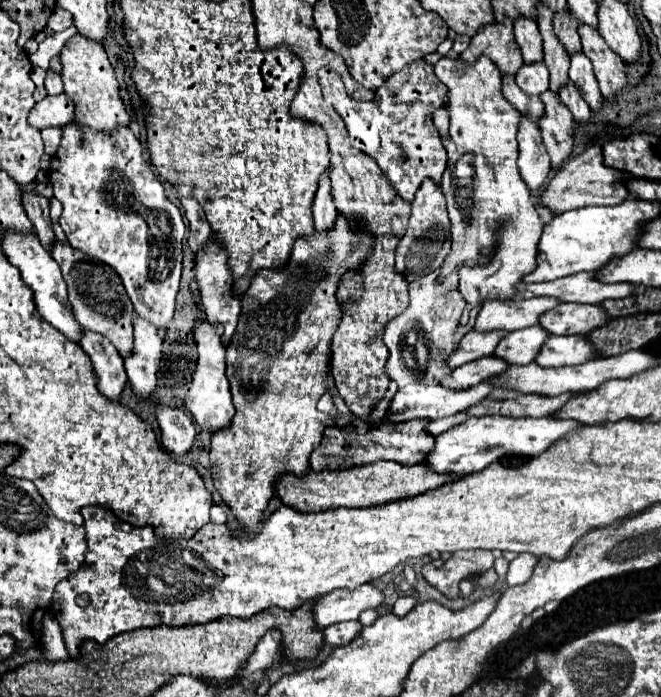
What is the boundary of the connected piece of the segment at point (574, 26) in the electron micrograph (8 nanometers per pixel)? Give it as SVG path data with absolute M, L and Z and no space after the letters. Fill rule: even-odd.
M554 14L554 20L552 20L552 26L554 26L554 34L556 38L562 42L562 46L566 48L566 52L572 56L572 54L578 54L582 50L580 46L580 38L578 38L578 26L580 22L570 16L566 18L564 14Z

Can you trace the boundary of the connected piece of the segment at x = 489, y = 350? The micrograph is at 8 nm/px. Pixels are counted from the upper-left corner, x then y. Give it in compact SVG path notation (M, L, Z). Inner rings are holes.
M470 330L458 350L448 358L448 366L450 368L458 368L466 362L472 362L472 360L480 360L484 356L492 356L494 354L494 348L498 346L498 342L506 336L506 332L476 332L476 330Z

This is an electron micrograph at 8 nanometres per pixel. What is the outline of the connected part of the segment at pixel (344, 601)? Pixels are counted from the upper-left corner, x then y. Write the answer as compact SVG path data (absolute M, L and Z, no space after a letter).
M362 584L358 590L334 590L314 604L314 618L318 628L344 620L358 620L360 612L382 608L384 600L384 592L374 584Z

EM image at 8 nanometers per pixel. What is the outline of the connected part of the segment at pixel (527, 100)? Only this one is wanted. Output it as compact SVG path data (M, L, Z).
M510 76L502 78L502 94L524 118L528 118L532 122L540 122L542 120L542 116L544 116L542 100L522 94L522 90L518 90L514 78L510 78Z

